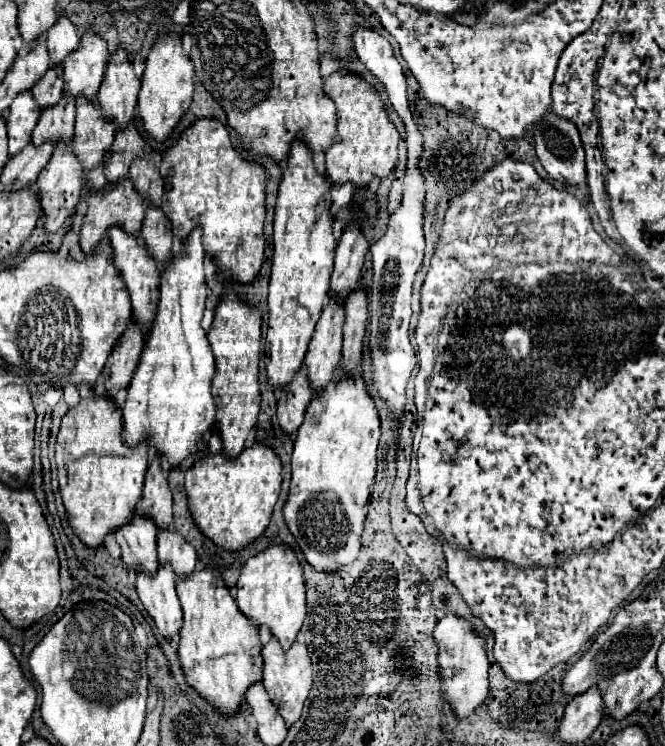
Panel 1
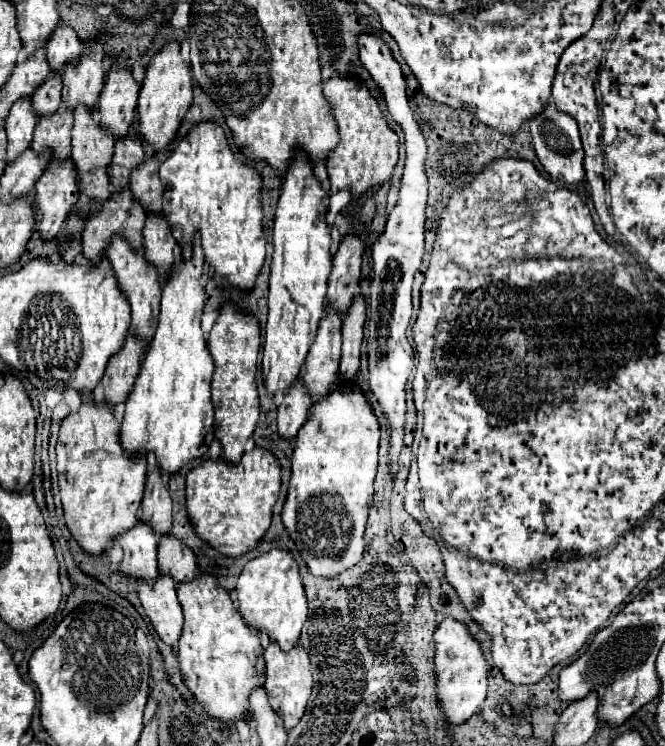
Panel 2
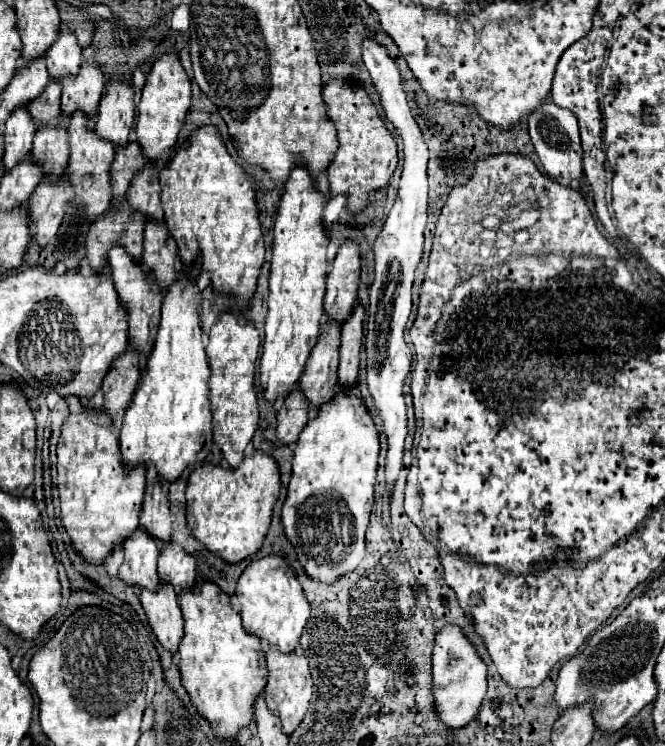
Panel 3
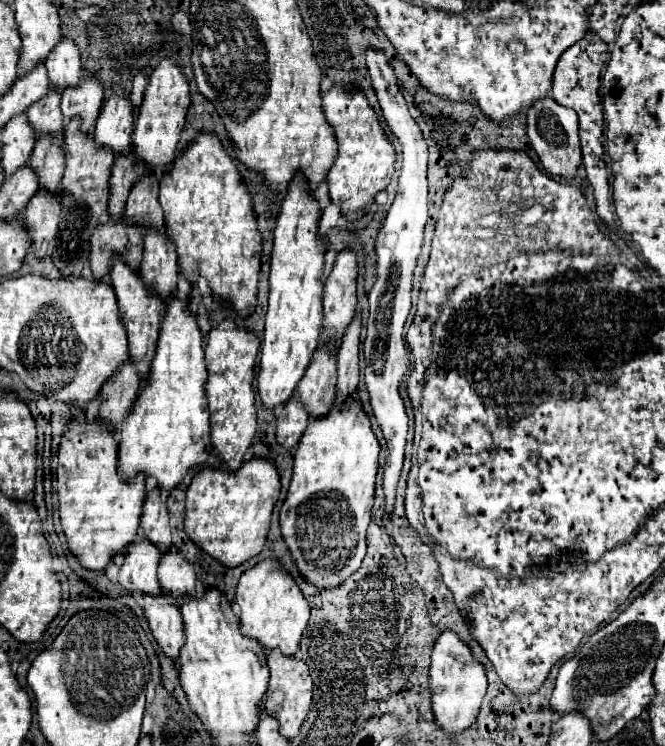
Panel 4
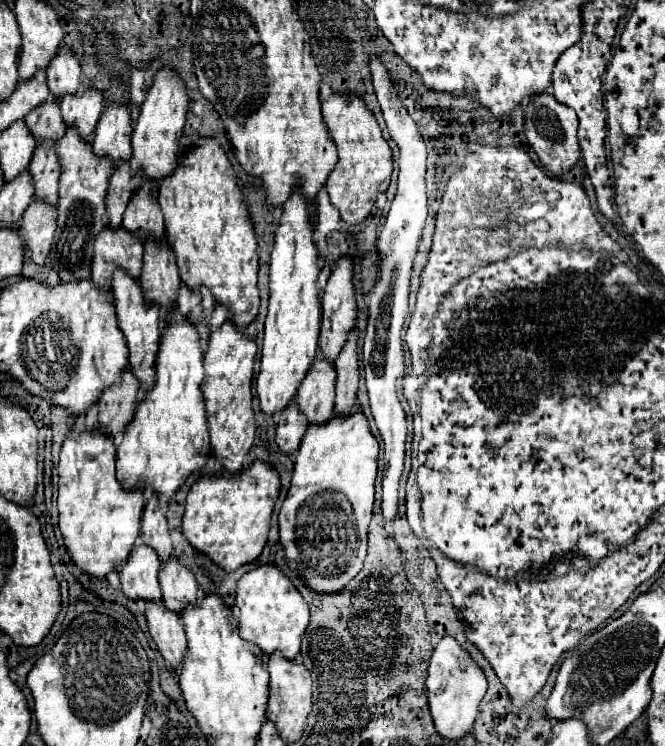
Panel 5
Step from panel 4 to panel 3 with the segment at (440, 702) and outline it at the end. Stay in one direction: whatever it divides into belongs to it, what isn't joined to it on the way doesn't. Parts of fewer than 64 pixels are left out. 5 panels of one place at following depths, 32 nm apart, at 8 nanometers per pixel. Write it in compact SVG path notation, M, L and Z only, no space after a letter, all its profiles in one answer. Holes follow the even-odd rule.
M446 624L436 634L432 654L432 678L434 678L434 702L440 720L448 728L466 726L480 710L486 696L486 664L480 658L476 646L466 638L464 630L456 624Z

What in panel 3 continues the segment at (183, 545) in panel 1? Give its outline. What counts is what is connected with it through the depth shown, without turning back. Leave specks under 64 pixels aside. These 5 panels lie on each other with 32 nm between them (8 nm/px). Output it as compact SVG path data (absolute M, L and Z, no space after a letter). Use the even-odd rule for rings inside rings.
M162 542L158 558L158 576L174 588L192 586L196 582L196 562L178 542Z

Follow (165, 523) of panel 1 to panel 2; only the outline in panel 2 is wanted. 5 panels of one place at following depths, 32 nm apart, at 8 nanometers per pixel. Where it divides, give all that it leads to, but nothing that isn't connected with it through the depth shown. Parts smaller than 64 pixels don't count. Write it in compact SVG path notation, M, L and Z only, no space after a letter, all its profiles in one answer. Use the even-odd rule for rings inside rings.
M158 466L148 472L144 498L140 502L140 520L150 524L156 534L168 534L172 526L172 498Z

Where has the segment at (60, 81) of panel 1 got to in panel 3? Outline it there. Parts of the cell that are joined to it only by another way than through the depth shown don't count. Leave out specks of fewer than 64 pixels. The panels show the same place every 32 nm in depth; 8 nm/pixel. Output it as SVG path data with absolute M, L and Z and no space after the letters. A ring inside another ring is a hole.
M50 80L46 84L46 90L38 98L34 98L34 102L30 102L28 110L36 122L50 122L50 124L58 122L60 90L62 90L62 84L58 80Z

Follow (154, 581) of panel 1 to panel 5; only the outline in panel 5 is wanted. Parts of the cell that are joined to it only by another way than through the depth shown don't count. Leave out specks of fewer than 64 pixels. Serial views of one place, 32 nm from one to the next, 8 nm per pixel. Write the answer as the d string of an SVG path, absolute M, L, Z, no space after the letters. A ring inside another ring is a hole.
M162 600L146 602L144 614L148 620L148 630L158 650L162 652L166 664L172 670L178 670L186 650L186 634L184 634L182 620L178 618L178 614L170 614L170 610L166 610L166 604Z

